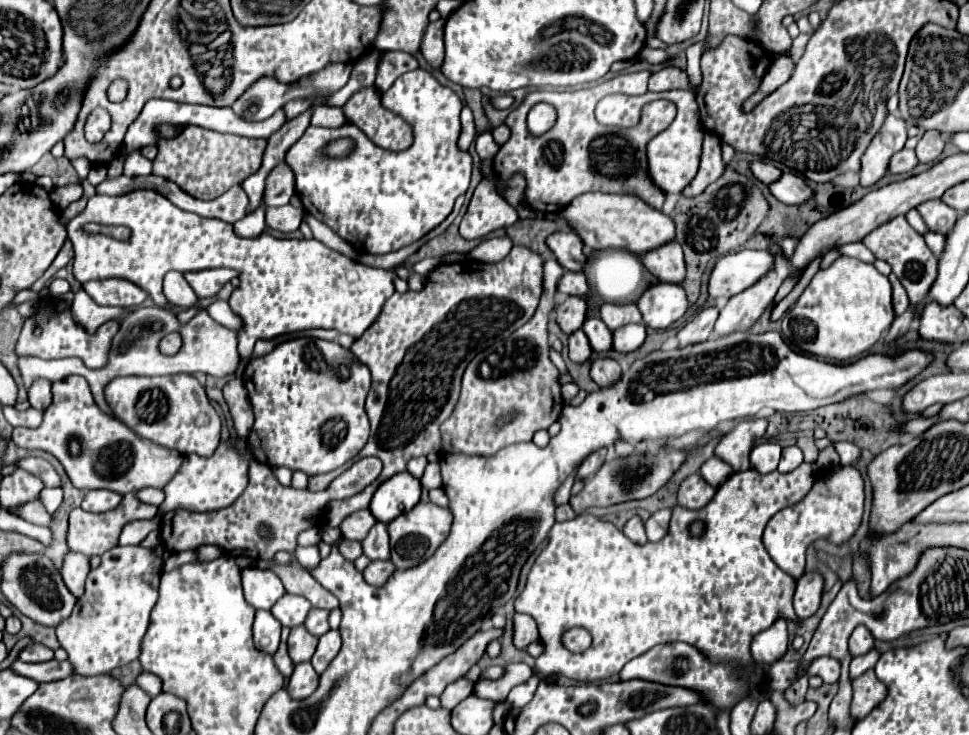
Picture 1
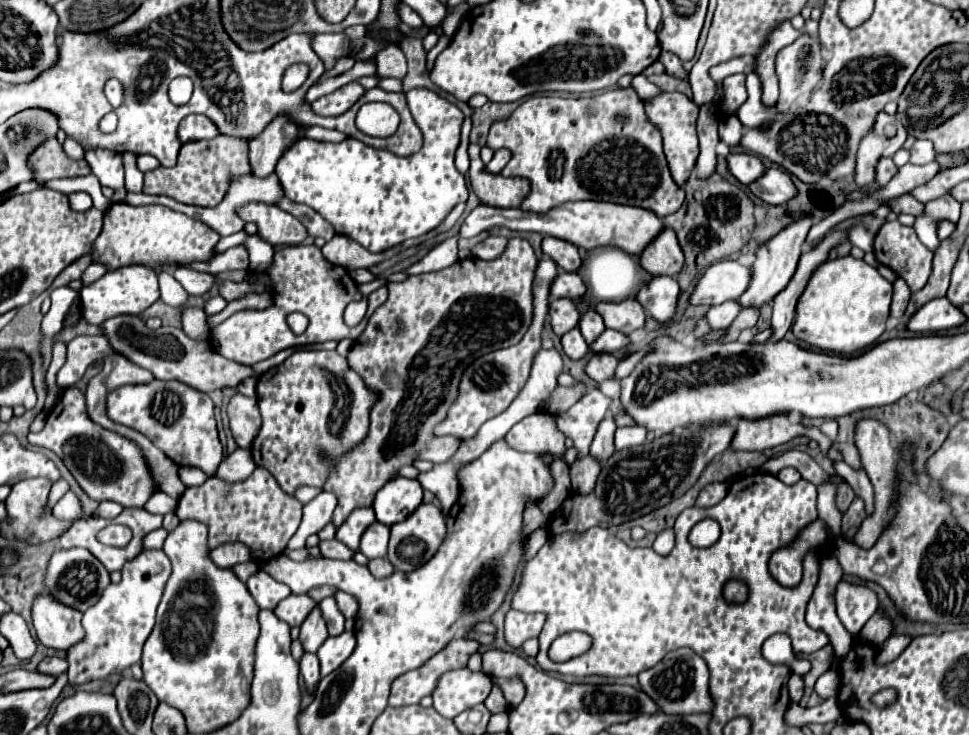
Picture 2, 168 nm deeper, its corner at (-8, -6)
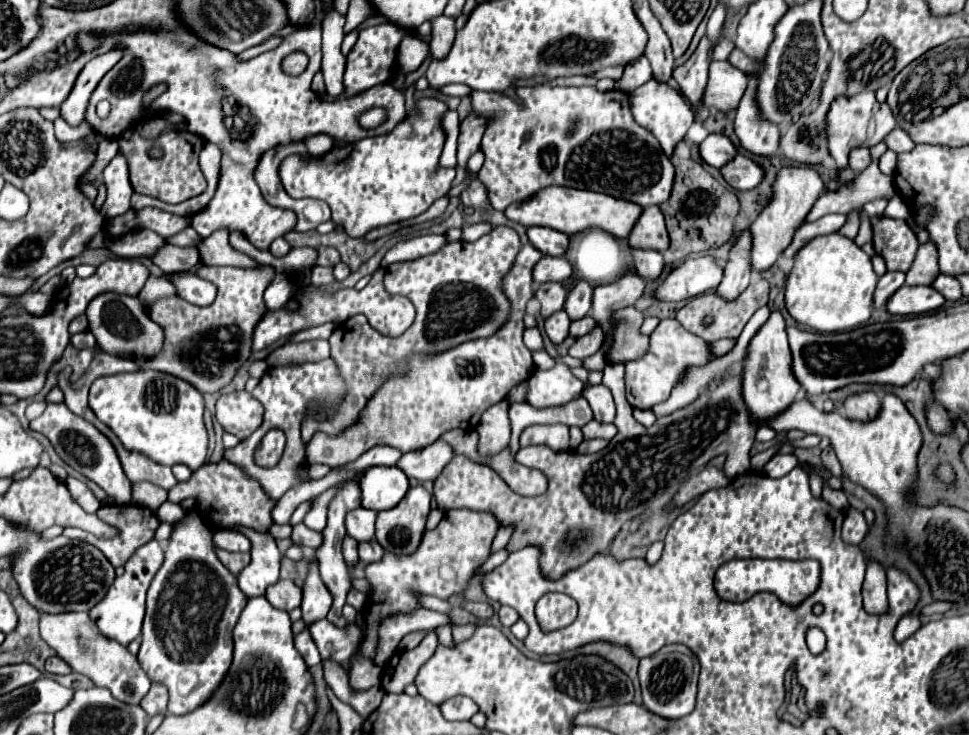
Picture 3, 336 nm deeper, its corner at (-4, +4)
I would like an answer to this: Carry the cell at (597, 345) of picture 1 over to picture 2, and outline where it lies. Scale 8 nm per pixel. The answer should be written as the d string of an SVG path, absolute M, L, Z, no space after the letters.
M588 310L588 312L580 318L578 328L580 328L580 332L582 332L582 336L584 336L584 340L586 340L588 344L592 344L592 342L606 330L606 326L604 326L604 322L602 322L602 316L600 316L598 312L594 312L594 310Z

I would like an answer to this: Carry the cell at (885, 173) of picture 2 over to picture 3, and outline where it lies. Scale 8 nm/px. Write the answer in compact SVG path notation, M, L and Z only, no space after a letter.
M854 148L854 150L850 152L850 162L848 162L848 166L850 166L854 172L862 172L868 164L870 164L870 152L868 152L868 148Z

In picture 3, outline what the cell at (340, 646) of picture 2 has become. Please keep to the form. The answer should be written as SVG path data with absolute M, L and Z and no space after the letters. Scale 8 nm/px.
M326 618L314 622L308 626L322 658L332 658L334 662L344 662L352 656L352 652L358 646L360 630L356 624L348 624L346 628L338 630L332 622Z

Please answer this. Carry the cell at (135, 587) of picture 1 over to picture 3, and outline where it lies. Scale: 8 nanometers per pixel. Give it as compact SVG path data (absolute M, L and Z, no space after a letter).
M156 540L140 546L136 550L136 554L126 562L126 566L124 566L126 572L120 578L116 578L114 584L110 586L106 598L98 606L94 606L94 610L90 610L90 618L98 624L98 628L102 630L102 634L106 638L118 640L122 646L128 646L132 640L136 640L140 636L144 608L146 608L146 590L148 590L154 574L162 566L162 560L164 560L164 554Z

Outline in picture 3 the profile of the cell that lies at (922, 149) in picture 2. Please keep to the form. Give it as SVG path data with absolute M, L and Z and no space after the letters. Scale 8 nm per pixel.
M894 128L894 130L884 138L884 142L886 142L888 150L894 150L896 154L900 154L900 152L908 152L908 150L914 148L914 142L910 140L910 136L904 134L902 128Z

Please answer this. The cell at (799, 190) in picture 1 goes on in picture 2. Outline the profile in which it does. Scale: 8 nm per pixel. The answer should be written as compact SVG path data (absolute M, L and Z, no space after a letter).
M768 168L762 178L750 184L750 190L766 204L786 204L786 200L792 200L798 194L790 174L778 168Z

